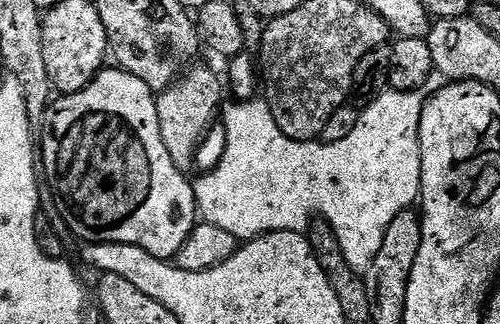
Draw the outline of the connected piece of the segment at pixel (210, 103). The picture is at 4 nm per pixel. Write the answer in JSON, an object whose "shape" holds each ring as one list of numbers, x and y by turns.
{"shape":[[197,66,187,69,178,81,157,95,160,136,164,140,164,148,168,148,168,156,172,156,172,164,176,164,176,168,180,168,183,172,190,172,193,168,194,157,197,156,198,149,201,148,202,141,210,130,210,125,213,122,215,125,224,102,223,79,221,78,221,82,208,67]]}

